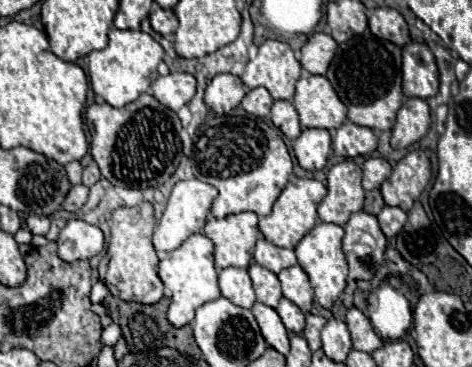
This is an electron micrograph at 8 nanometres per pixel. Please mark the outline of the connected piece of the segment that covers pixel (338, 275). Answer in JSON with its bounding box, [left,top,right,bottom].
[294,222,348,308]

